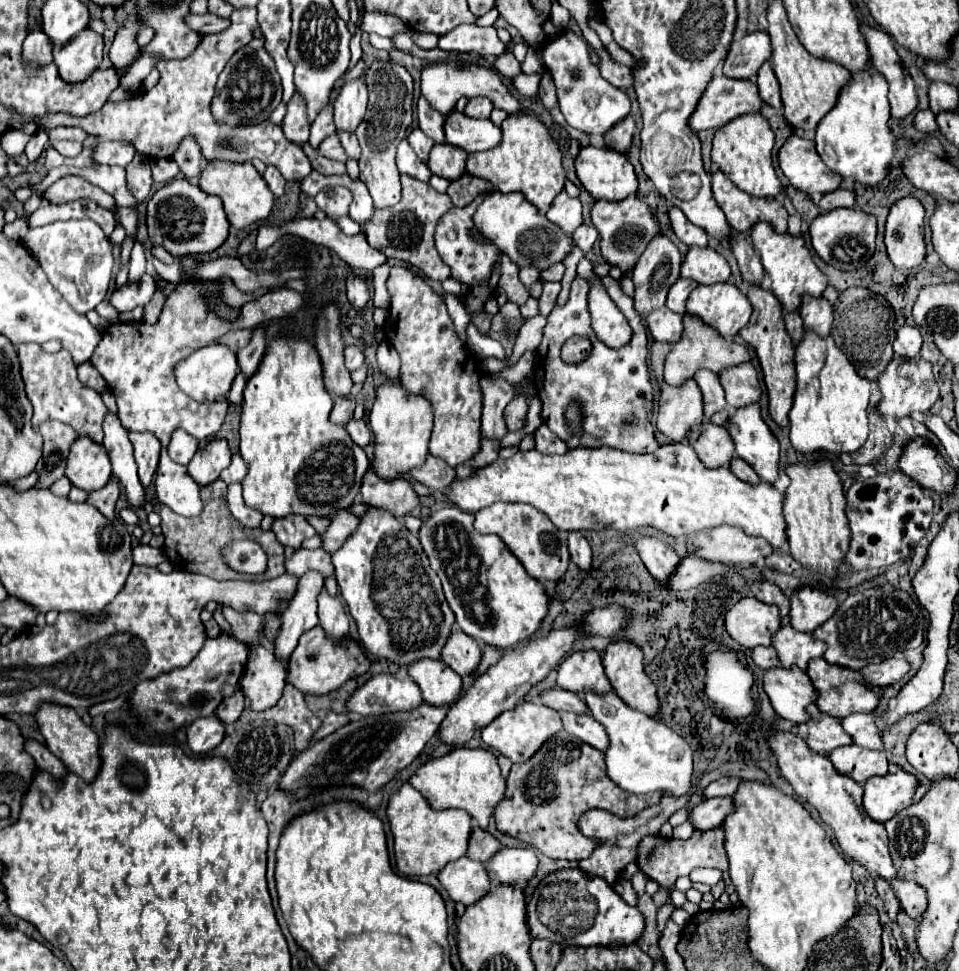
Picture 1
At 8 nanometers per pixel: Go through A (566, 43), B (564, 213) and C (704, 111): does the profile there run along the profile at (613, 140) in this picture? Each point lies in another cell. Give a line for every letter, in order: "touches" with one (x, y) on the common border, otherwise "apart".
A: touches (614, 124)
B: apart
C: apart

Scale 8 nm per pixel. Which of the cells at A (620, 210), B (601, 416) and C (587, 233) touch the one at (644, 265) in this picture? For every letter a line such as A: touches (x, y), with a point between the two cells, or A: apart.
A: touches (644, 250)
B: touches (635, 308)
C: apart

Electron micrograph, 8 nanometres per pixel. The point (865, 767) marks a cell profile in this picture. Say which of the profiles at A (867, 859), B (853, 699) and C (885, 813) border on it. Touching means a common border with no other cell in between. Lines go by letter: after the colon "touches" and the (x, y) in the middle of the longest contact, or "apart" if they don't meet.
A: touches (841, 772)
B: apart
C: touches (874, 776)

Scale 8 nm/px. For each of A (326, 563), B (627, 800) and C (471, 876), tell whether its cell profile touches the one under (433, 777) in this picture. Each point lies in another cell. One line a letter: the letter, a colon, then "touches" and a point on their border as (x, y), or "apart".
A: apart
B: touches (502, 797)
C: apart

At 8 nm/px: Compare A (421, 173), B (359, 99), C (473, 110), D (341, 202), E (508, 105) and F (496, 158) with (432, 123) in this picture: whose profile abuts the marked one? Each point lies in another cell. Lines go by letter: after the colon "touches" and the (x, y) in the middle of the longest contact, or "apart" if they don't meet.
A: apart
B: apart
C: apart
D: apart
E: touches (432, 106)
F: apart

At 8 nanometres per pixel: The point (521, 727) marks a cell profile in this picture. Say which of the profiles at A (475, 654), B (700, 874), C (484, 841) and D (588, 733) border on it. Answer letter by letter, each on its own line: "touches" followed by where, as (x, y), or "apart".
A: apart
B: apart
C: apart
D: touches (561, 720)

